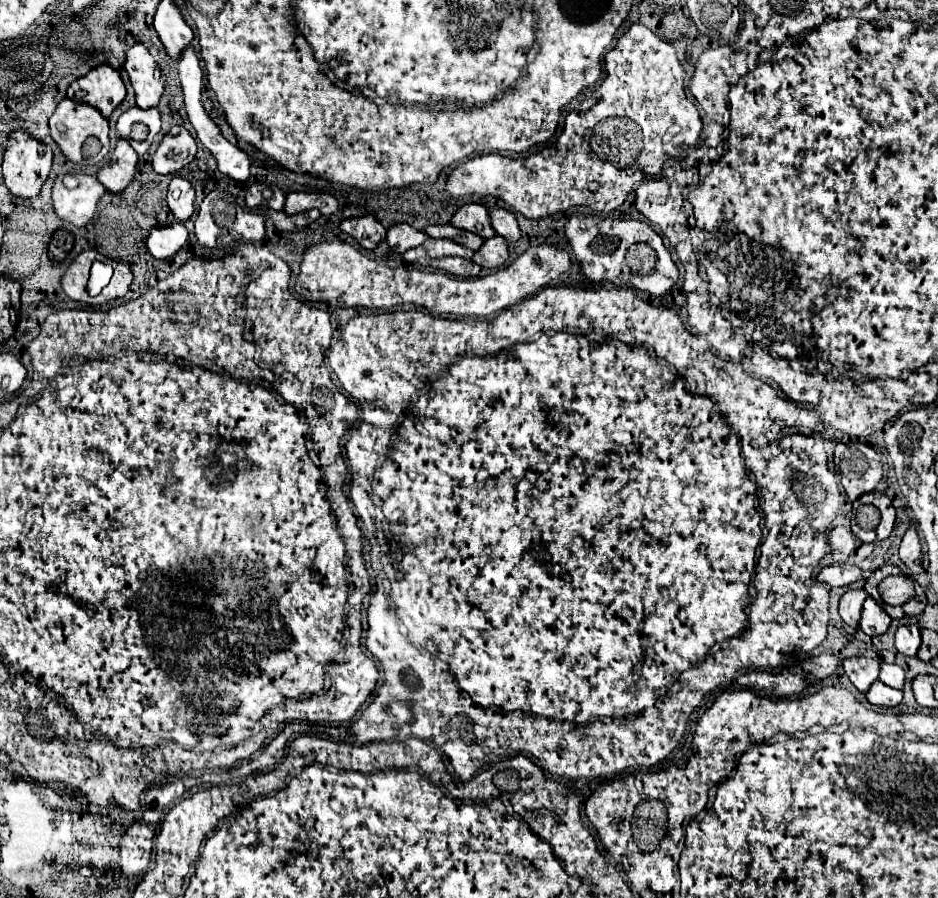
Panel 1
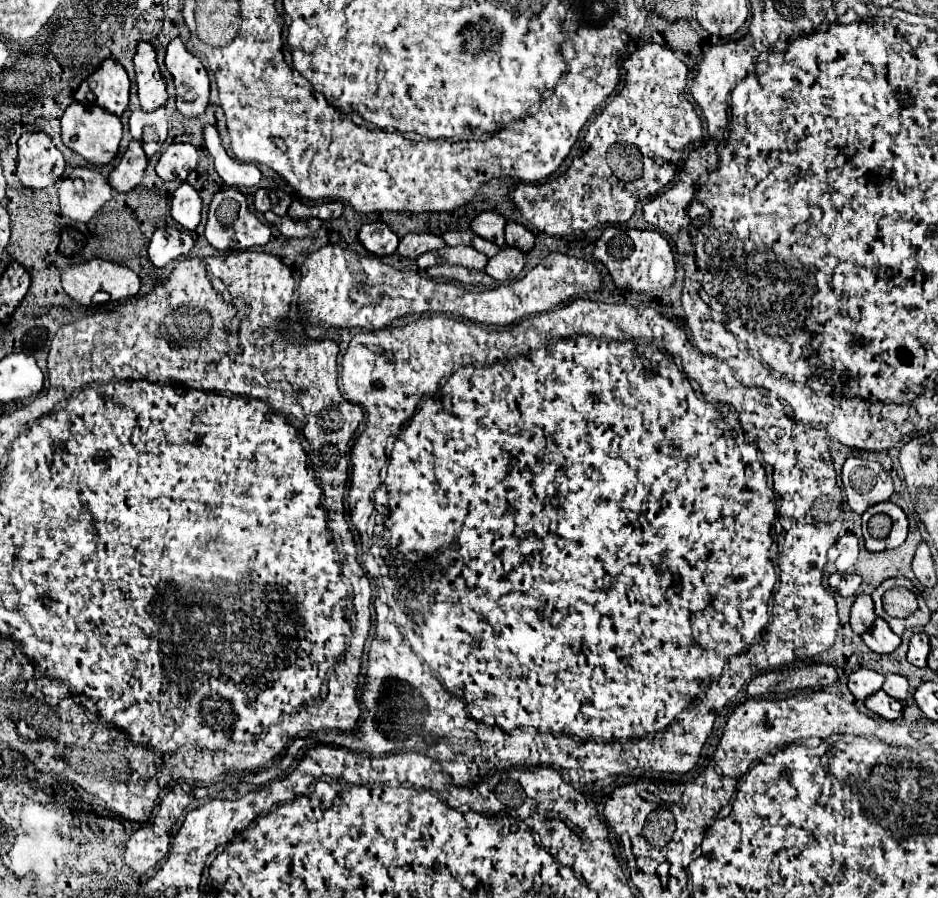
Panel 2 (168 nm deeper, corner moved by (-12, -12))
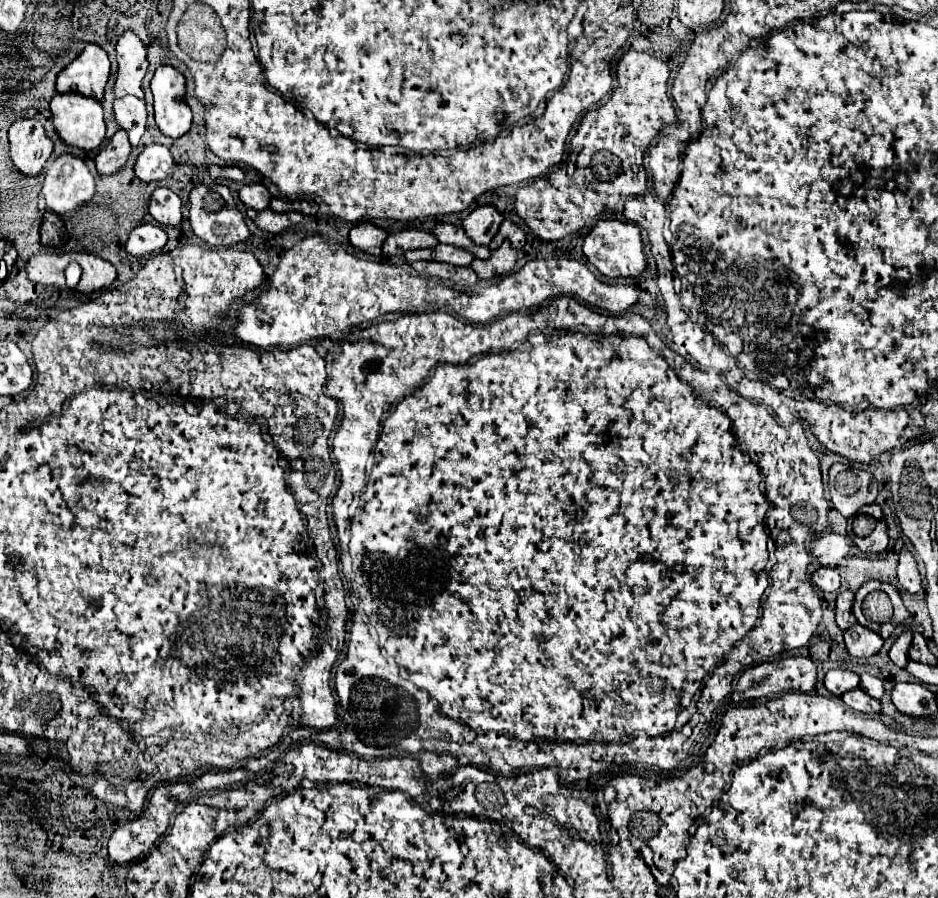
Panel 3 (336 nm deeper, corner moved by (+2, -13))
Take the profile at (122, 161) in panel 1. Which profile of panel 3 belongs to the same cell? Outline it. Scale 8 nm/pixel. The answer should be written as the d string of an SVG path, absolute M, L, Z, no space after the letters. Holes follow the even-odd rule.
M119 130L109 140L109 144L95 156L97 172L101 176L111 176L111 174L119 172L125 166L125 162L129 158L129 152L131 152L131 144L127 140L127 134L123 130Z

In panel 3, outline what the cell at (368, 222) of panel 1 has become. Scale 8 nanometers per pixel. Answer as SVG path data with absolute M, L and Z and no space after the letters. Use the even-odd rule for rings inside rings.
M359 222L349 232L351 244L373 256L381 254L381 244L385 242L385 238L387 238L387 232L371 222Z

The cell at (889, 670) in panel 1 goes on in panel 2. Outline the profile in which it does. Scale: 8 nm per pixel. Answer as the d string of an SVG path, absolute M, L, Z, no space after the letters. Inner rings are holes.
M887 675L883 691L887 691L893 699L903 701L907 697L907 679L903 675Z

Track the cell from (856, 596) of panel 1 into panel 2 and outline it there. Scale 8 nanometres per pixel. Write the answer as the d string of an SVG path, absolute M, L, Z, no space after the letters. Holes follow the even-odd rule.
M857 595L851 607L851 629L855 633L865 633L871 623L875 621L875 611L873 611L873 601L869 595Z

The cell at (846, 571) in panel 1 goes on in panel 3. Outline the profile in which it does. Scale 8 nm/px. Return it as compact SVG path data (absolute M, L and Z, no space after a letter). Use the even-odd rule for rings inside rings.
M819 568L813 572L813 584L823 592L837 592L839 590L839 574L831 568Z

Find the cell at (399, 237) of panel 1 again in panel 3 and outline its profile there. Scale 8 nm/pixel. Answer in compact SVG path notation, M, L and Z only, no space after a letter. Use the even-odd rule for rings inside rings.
M403 230L391 234L383 244L383 254L405 254L413 248L433 248L437 246L437 238L427 230Z

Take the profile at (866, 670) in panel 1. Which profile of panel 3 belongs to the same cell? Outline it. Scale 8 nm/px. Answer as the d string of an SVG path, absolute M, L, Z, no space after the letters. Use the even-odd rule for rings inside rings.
M829 670L823 684L825 688L835 694L835 696L841 696L853 688L859 688L859 674L851 672L851 670Z

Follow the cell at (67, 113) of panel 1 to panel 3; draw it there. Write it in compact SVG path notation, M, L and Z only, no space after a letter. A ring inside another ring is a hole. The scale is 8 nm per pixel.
M55 94L51 100L51 116L55 132L67 146L91 152L105 140L103 108L95 98Z

